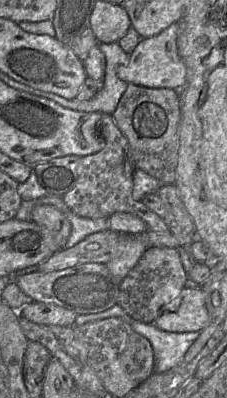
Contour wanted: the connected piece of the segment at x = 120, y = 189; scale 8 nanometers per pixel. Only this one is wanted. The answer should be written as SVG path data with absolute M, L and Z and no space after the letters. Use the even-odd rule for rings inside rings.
M102 114L100 125L100 135L105 140L105 146L97 153L81 157L81 173L75 186L62 196L64 204L80 217L108 218L115 212L126 212L142 219L148 230L170 232L163 218L151 211L142 201L133 199L135 163L127 138L116 125L112 115Z

